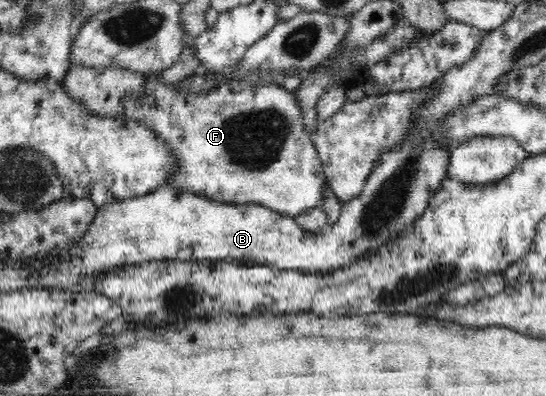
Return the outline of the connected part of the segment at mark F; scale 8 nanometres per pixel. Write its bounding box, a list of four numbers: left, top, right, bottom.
[62,64,326,219]

